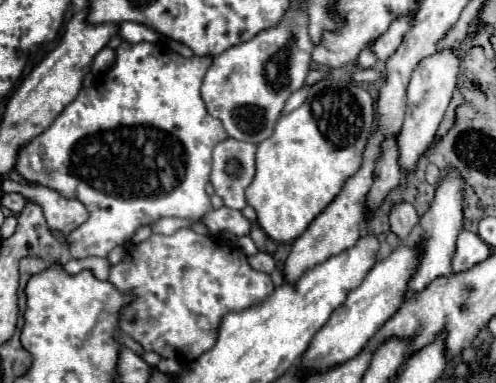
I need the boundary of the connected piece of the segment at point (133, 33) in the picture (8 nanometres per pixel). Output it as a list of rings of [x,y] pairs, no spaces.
[[[121,22],[119,24],[119,36],[123,36],[127,42],[159,42],[161,34],[155,32],[153,28],[137,22]]]

